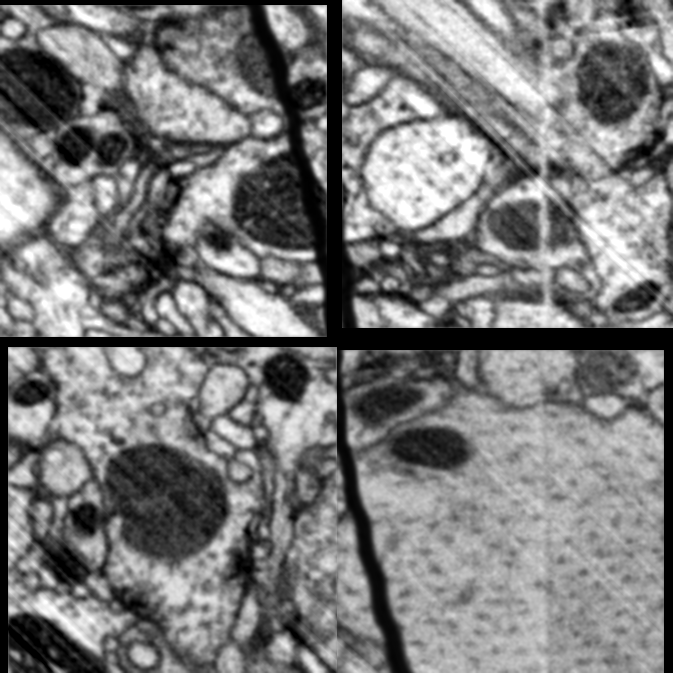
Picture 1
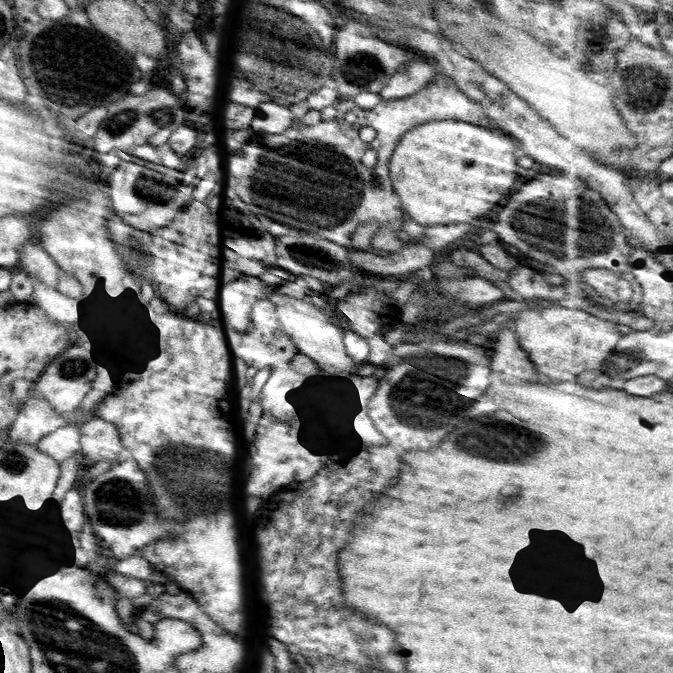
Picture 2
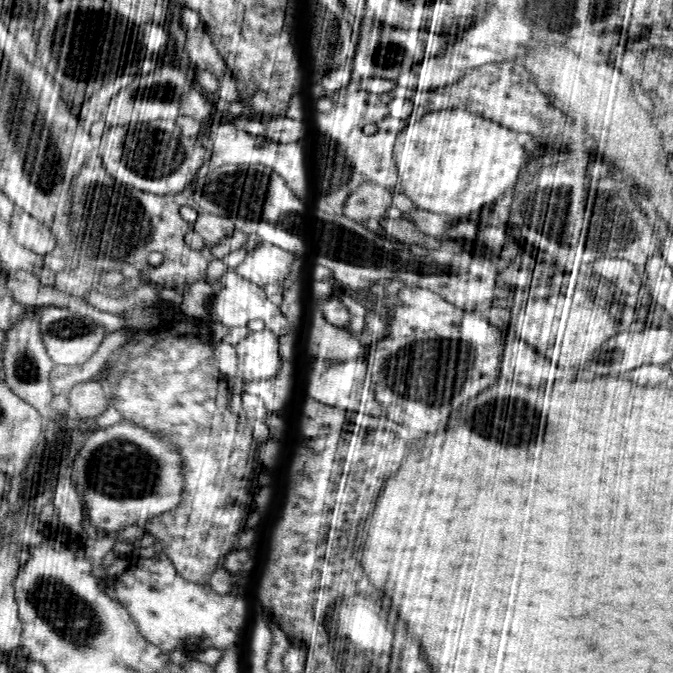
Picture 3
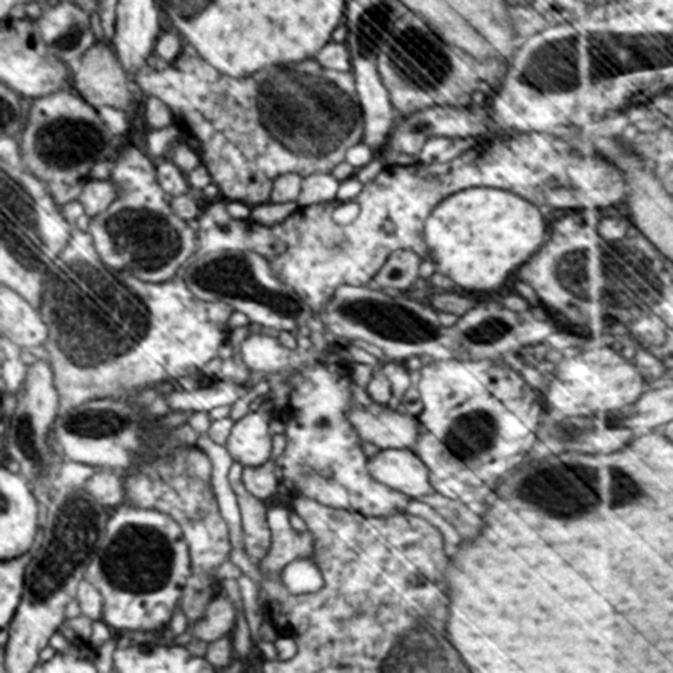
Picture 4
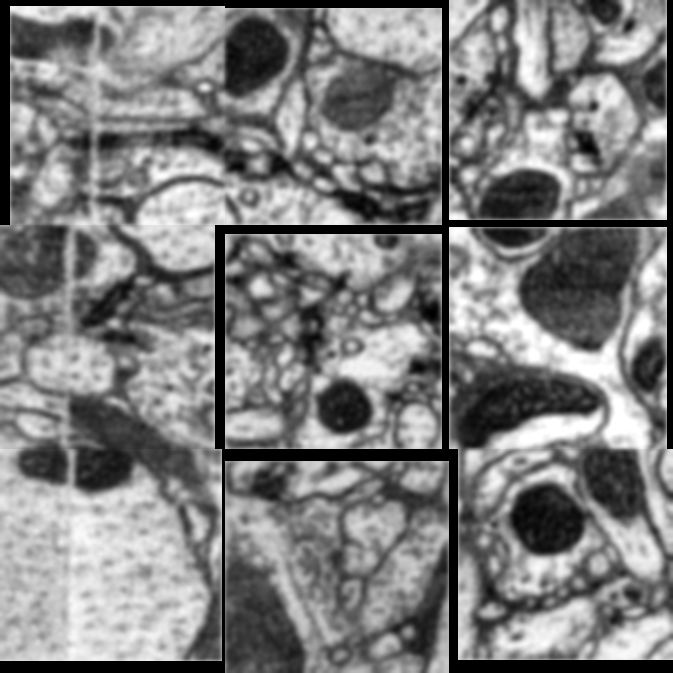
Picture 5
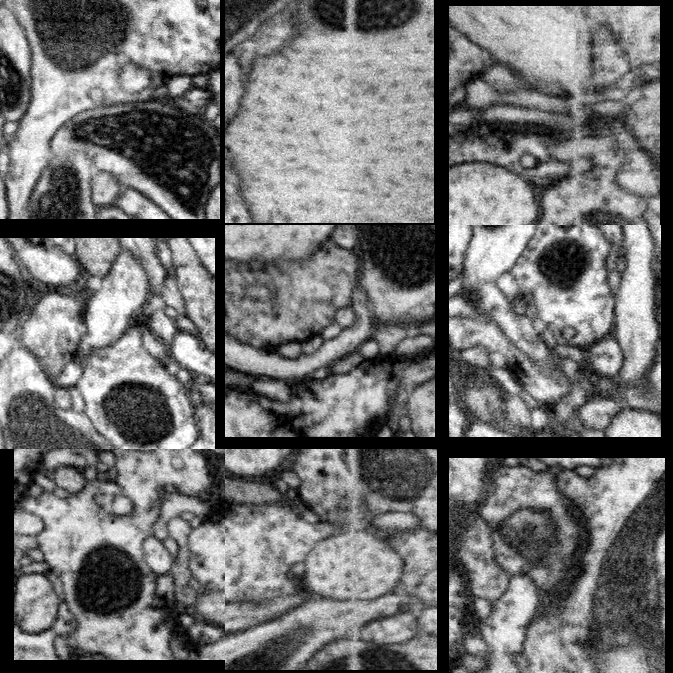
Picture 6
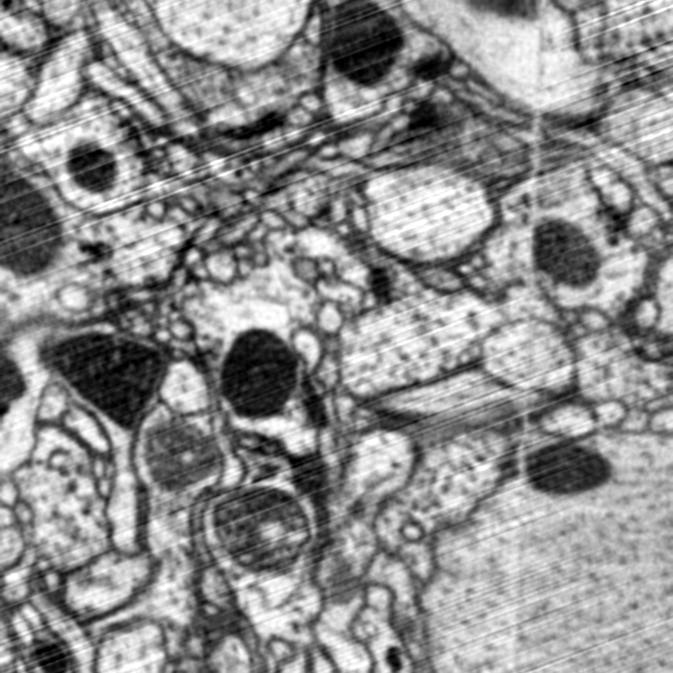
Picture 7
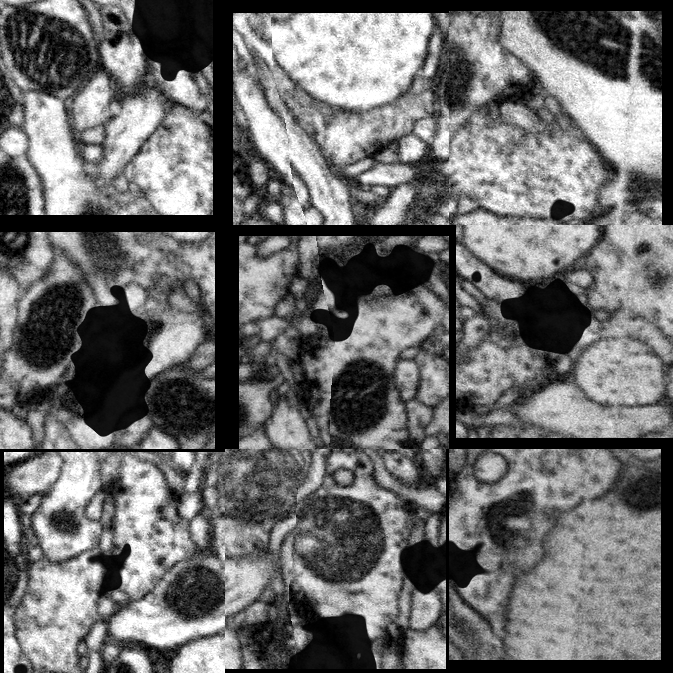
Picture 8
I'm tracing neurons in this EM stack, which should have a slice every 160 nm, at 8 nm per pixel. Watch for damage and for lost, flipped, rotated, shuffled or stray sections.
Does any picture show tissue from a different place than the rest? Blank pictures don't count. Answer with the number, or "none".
none

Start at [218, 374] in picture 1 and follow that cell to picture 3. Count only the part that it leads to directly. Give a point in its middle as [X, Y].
[259, 354]

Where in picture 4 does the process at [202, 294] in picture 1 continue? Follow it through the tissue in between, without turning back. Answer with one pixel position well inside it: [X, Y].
[311, 402]

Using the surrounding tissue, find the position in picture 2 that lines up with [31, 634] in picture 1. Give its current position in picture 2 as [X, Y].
[51, 612]

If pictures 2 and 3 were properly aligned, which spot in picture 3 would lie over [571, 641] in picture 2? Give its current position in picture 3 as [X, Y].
[548, 616]

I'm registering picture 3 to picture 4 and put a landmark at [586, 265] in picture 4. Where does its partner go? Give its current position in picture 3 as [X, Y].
[570, 208]

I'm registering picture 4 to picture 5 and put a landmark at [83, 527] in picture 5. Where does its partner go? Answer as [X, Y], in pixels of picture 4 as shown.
[595, 558]

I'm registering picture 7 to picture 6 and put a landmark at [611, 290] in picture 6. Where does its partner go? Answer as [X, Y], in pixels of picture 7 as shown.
[105, 518]

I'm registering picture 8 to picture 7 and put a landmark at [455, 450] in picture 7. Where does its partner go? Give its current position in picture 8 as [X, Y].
[522, 459]

